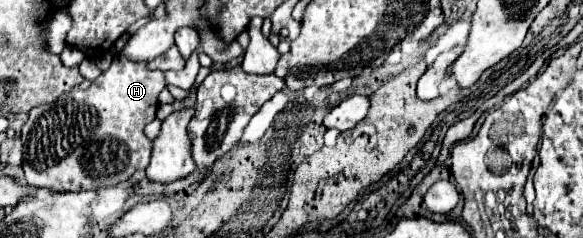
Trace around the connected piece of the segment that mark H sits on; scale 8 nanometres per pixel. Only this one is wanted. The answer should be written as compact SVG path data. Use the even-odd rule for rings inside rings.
M115 55L111 67L101 73L89 89L75 87L61 95L57 103L41 105L29 111L29 119L21 129L23 141L23 171L33 187L47 187L53 191L85 191L97 187L111 187L127 181L135 171L145 169L151 159L153 141L145 135L145 125L155 119L157 95L165 87L161 71L147 69L147 63L133 63L127 55Z

